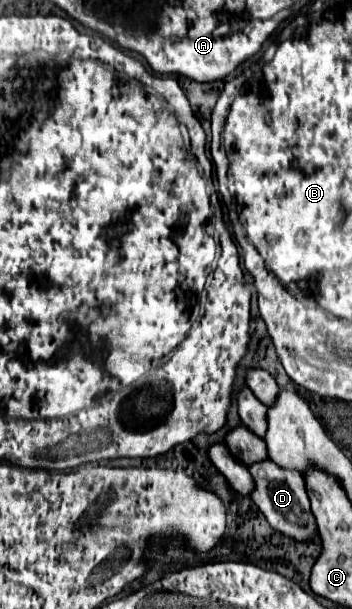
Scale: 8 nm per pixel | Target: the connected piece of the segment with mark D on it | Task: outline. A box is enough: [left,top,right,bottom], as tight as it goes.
[247,459,315,541]

